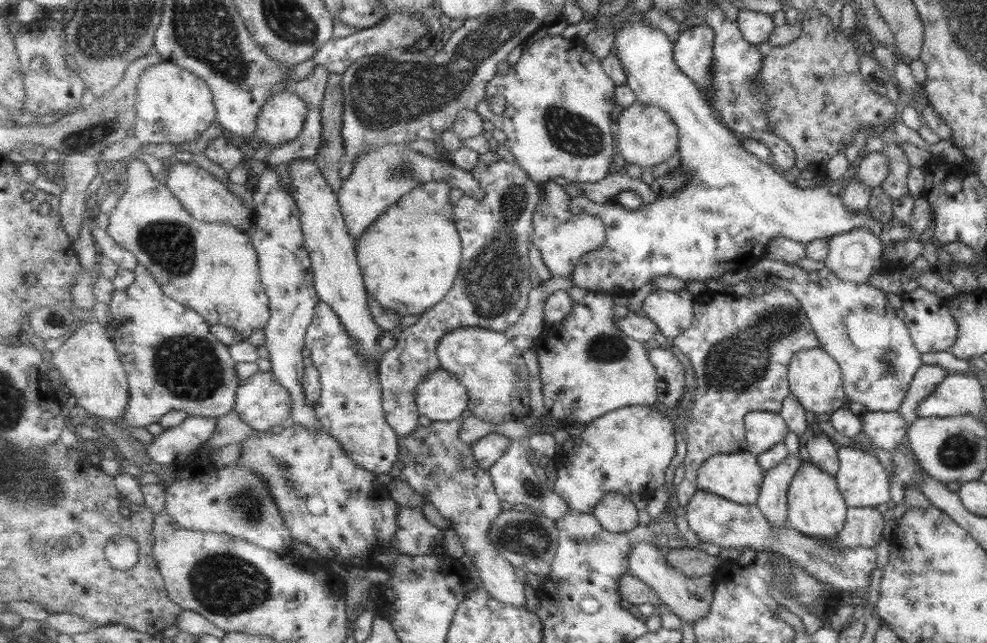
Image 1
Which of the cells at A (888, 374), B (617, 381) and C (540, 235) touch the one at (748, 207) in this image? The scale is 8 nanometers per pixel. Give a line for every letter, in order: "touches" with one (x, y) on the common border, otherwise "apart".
A: touches (759, 261)
B: touches (602, 291)
C: touches (605, 232)

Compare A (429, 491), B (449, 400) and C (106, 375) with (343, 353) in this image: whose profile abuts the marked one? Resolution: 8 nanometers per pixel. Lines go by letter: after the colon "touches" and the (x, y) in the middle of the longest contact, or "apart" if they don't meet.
A: touches (399, 450)
B: apart
C: apart

